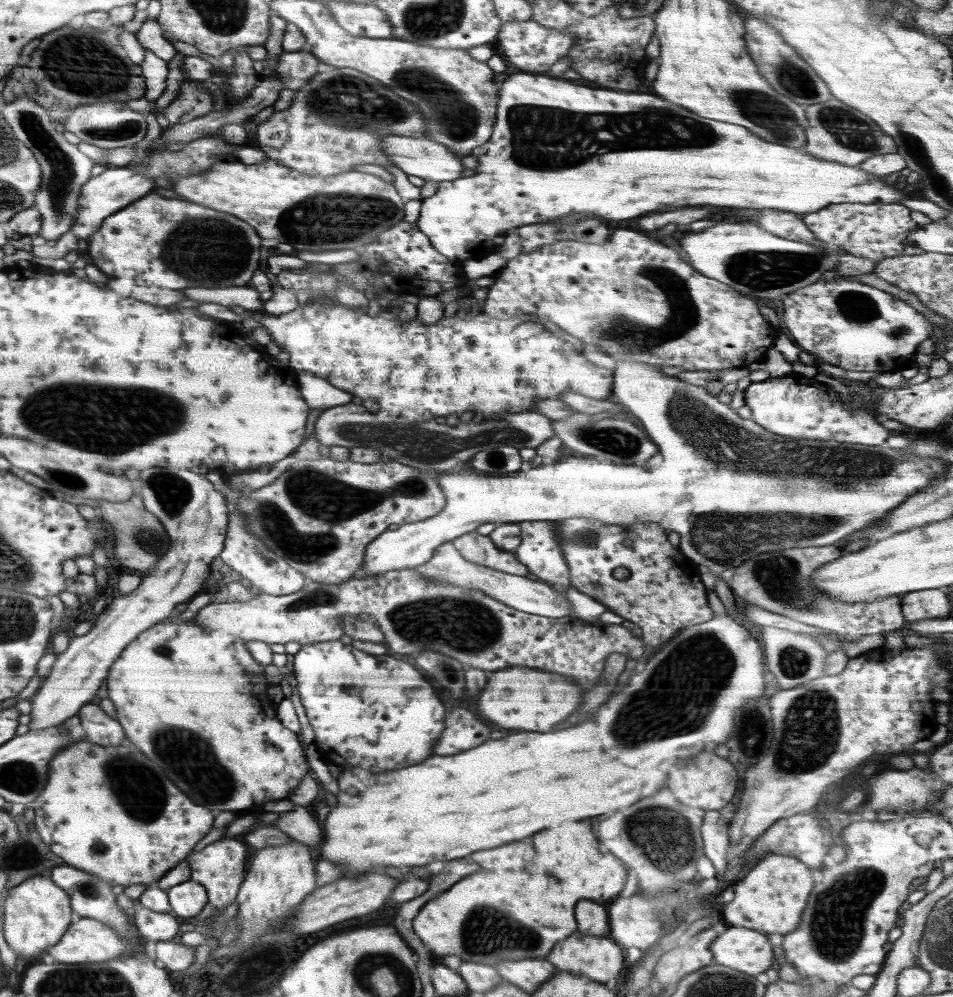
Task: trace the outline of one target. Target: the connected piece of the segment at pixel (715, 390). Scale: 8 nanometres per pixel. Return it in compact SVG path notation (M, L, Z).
M744 367L728 368L726 370L694 370L692 372L682 371L677 374L677 378L688 384L700 386L716 396L726 384L738 382L747 375Z

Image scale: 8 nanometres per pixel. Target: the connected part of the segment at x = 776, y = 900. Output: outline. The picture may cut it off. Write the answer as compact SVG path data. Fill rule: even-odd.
M780 853L767 854L737 879L732 902L723 907L723 918L726 924L730 922L737 927L762 930L764 934L788 934L801 921L800 916L814 884L812 870L801 860Z

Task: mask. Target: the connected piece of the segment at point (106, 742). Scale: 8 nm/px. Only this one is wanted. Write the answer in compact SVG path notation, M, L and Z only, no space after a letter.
M93 702L80 711L80 722L86 732L86 741L100 746L118 746L124 738L124 727L104 714L104 709Z

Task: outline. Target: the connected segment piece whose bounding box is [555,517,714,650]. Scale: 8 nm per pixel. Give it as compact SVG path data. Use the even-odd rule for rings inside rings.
M584 517L555 521L558 544L569 568L571 586L601 602L626 621L637 624L642 630L643 643L651 650L661 648L686 628L712 620L714 614L707 601L704 578L698 573L699 565L668 541L665 528L656 523L638 524L638 538L632 538L630 546L624 543L625 540L630 540L626 535L627 530L627 527L619 524L604 524ZM616 568L627 568L630 576L624 580L616 579L612 576L612 571Z

